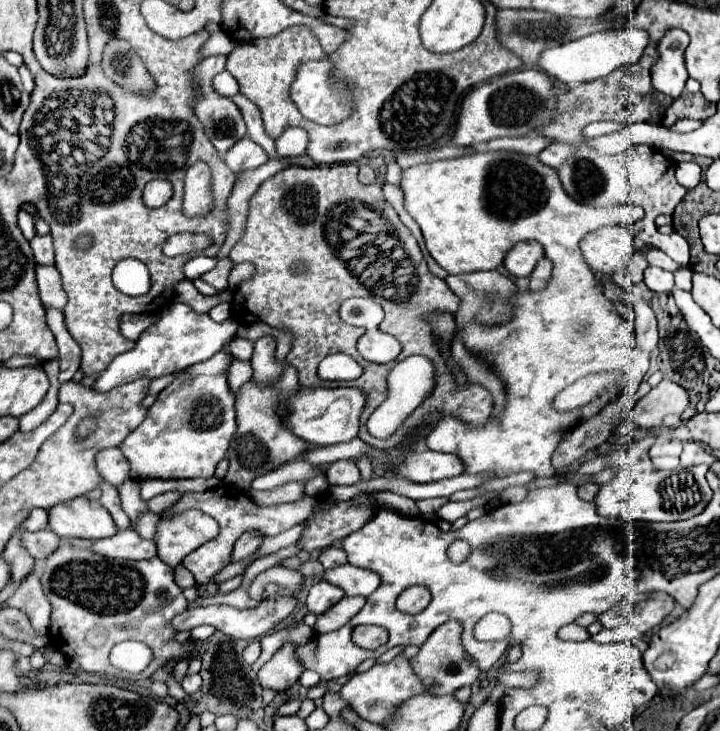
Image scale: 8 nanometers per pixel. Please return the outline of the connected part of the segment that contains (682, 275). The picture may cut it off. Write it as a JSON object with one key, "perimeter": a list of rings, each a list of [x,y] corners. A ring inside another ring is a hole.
{"perimeter":[[[679,270],[674,273],[675,285],[680,289],[692,289],[692,270]]]}

